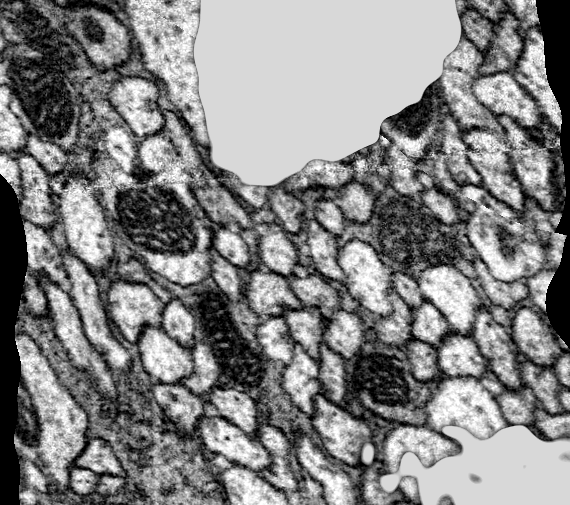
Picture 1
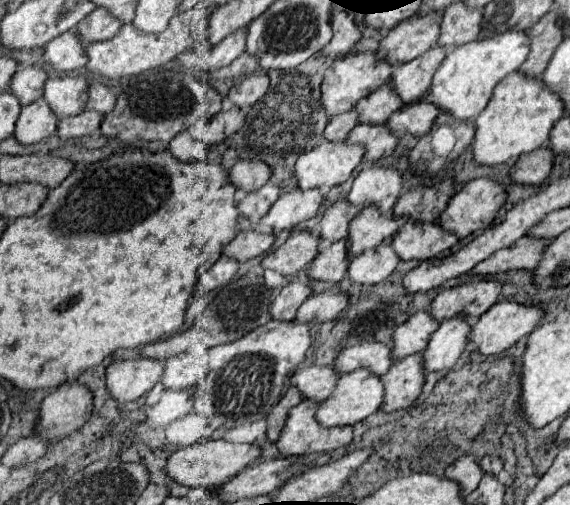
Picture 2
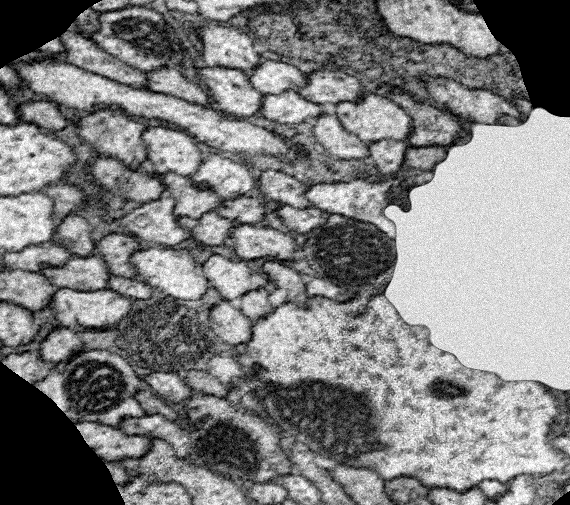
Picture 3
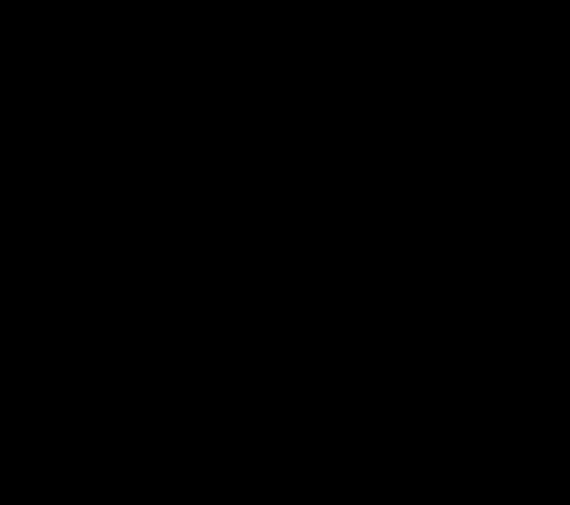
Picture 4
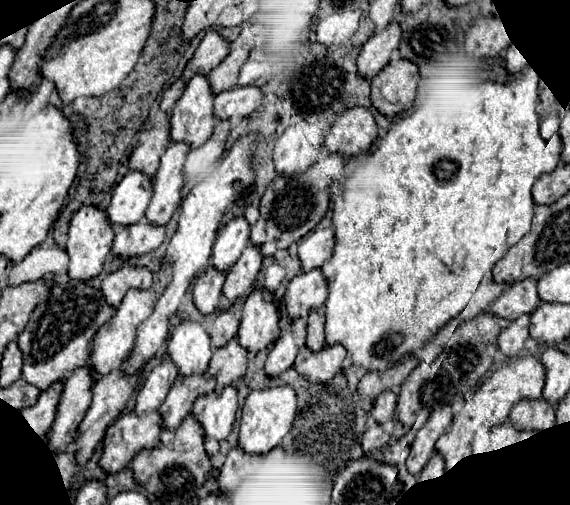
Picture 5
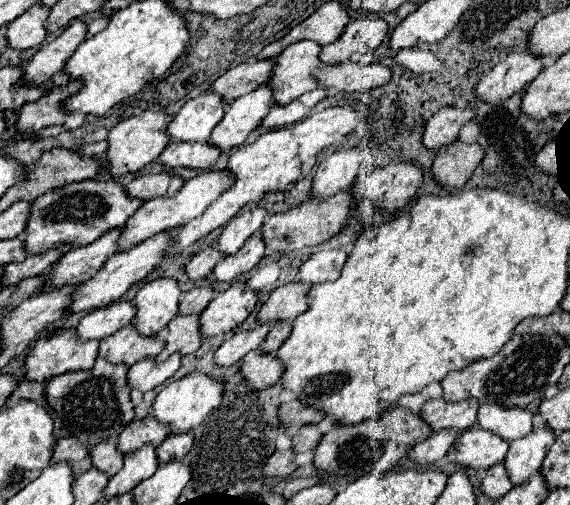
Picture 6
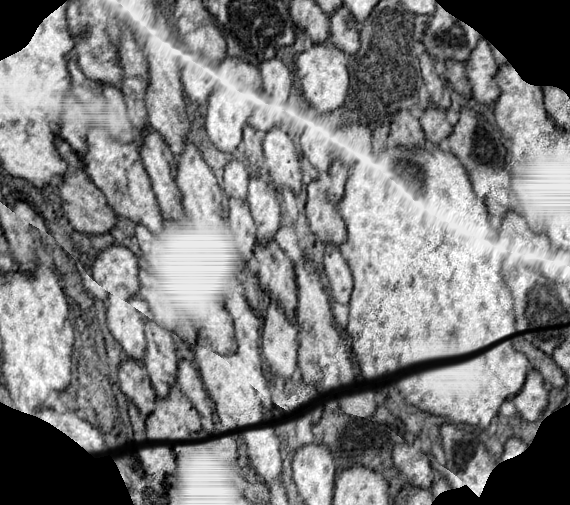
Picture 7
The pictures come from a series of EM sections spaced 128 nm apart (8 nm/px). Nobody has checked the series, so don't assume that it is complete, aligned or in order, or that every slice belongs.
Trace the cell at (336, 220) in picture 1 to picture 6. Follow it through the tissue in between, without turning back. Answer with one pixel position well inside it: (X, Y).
(280, 331)

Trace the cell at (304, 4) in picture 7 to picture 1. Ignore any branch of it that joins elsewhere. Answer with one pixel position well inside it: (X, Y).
(395, 330)

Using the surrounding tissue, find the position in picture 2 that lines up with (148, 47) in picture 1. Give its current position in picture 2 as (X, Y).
(66, 382)

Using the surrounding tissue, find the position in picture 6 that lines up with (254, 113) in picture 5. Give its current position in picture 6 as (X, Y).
(328, 106)

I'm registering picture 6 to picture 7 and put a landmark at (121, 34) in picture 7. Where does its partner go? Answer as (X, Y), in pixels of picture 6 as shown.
(9, 313)

